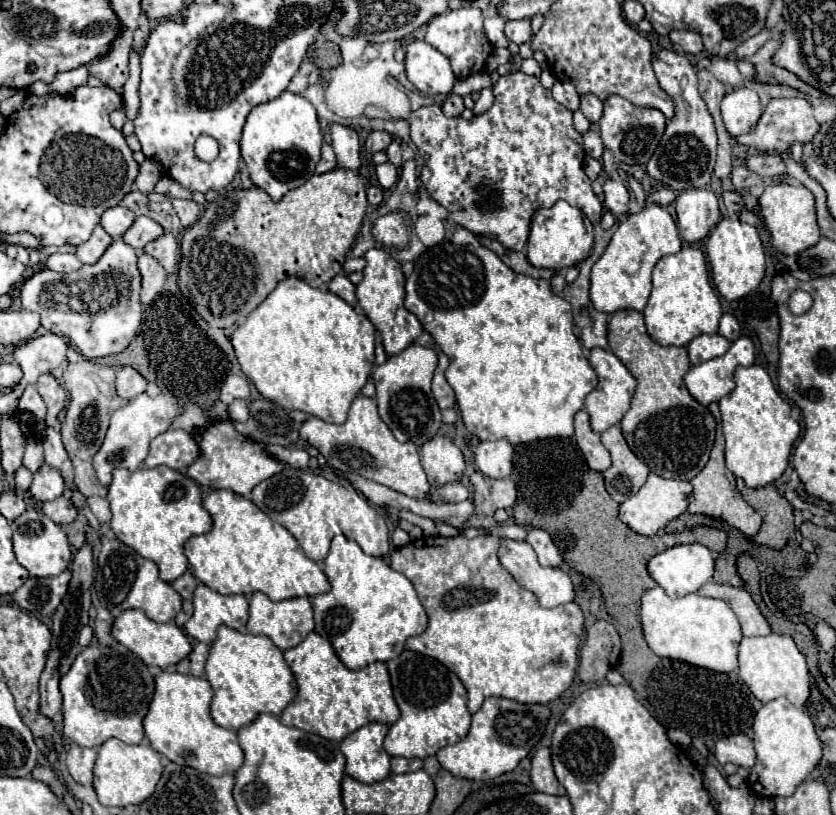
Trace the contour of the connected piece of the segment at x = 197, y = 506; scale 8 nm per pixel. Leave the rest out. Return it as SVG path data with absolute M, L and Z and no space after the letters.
M165 465L137 471L113 469L107 499L113 513L109 525L117 539L133 547L141 557L153 559L159 567L159 577L167 583L181 577L189 567L183 553L185 541L211 529L211 515L201 505L199 485L187 475Z

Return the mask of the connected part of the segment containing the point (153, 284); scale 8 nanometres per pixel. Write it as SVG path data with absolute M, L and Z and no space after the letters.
M143 251L139 253L139 271L143 275L141 301L143 301L143 305L149 305L159 295L159 289L163 287L163 281L167 279L167 273L155 257L151 257Z

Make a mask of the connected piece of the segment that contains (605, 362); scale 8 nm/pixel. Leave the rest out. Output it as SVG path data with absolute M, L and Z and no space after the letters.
M591 349L589 363L599 377L599 385L585 397L585 409L591 415L591 429L597 433L603 433L611 425L617 425L621 417L627 413L637 383L635 383L635 377L627 371L627 367L607 349Z

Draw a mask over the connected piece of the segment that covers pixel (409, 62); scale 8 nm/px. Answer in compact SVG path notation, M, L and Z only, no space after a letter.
M427 41L407 43L405 73L409 81L425 95L437 95L437 93L447 95L457 81L455 75L451 73L447 57L443 57Z

